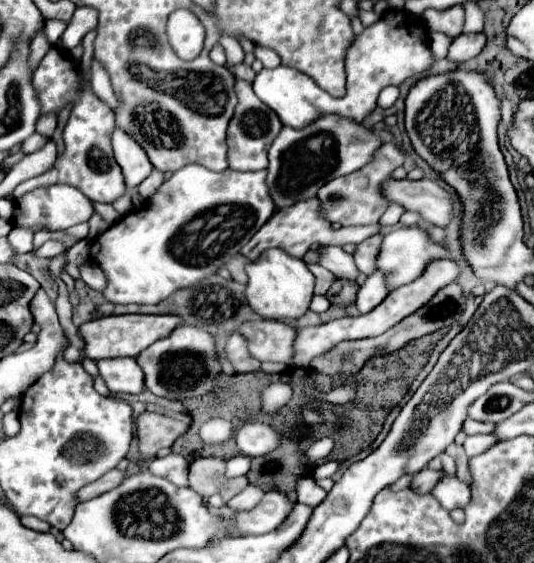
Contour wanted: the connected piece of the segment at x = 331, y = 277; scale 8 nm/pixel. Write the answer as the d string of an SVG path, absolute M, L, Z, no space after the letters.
M309 264L309 270L313 272L313 276L315 276L315 292L317 294L325 294L329 288L331 288L331 284L337 280L335 278L335 274L331 274L327 268L323 268L323 266L319 266L319 264Z

